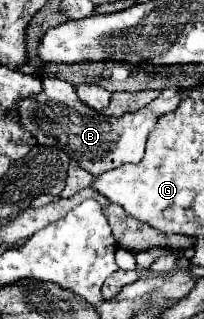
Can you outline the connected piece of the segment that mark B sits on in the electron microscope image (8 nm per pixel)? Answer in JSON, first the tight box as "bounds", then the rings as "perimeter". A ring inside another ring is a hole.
{"bounds":[20,78,188,176],"perimeter":[[[46,78],[44,94],[20,102],[20,122],[24,122],[26,130],[32,130],[42,146],[64,148],[70,158],[82,160],[80,166],[96,176],[122,164],[138,164],[144,158],[148,130],[156,126],[156,118],[160,114],[166,114],[166,110],[174,110],[184,98],[188,98],[186,88],[168,88],[162,90],[160,96],[148,106],[132,114],[124,114],[122,118],[106,118],[96,110],[86,108],[72,84],[56,78]]]}

